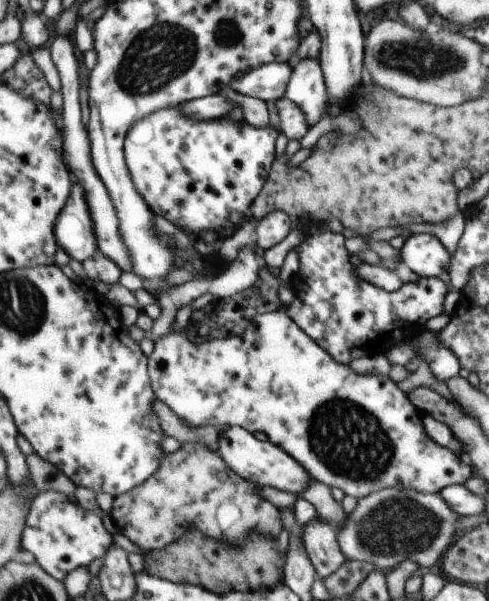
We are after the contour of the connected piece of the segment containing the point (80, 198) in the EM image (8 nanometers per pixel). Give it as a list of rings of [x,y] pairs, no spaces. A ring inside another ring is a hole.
[[[76,182],[72,198],[57,223],[56,237],[60,246],[81,263],[99,254],[95,222],[91,218],[85,190],[79,182]]]

